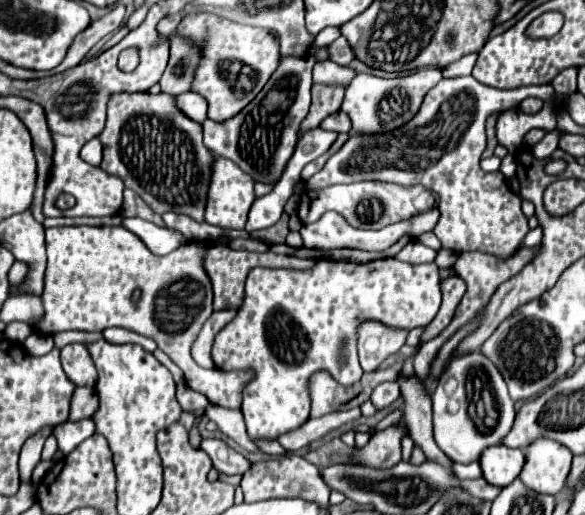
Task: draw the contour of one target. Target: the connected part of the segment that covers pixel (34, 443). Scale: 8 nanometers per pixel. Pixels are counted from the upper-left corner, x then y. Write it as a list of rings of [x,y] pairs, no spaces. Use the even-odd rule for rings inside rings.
[[[44,426],[34,436],[30,436],[26,440],[26,444],[22,446],[22,452],[20,452],[20,478],[24,482],[30,480],[34,466],[40,462],[40,452],[42,452],[44,440],[52,434],[52,430],[54,430],[54,426]]]

